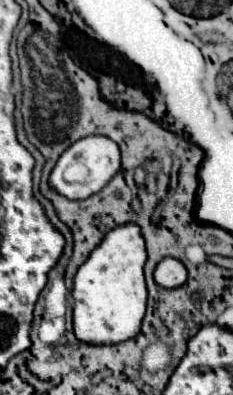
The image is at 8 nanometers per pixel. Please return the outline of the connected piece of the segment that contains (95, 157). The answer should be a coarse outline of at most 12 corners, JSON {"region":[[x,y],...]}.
{"region":[[104,135],[78,139],[52,169],[50,185],[88,199],[122,167]]}

